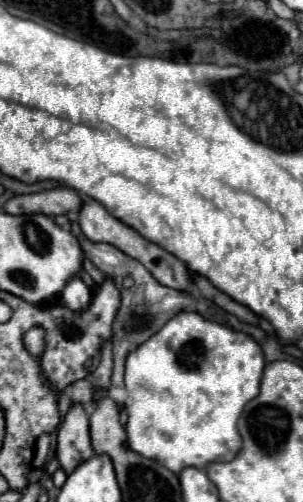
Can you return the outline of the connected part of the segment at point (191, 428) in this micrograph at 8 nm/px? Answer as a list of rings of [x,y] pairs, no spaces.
[[[193,311],[177,313],[127,357],[125,387],[129,397],[125,401],[125,409],[129,413],[129,421],[125,429],[131,449],[173,473],[181,473],[185,467],[205,469],[213,461],[231,461],[243,445],[237,431],[237,419],[247,401],[259,395],[263,367],[263,351],[251,335],[207,321]]]

